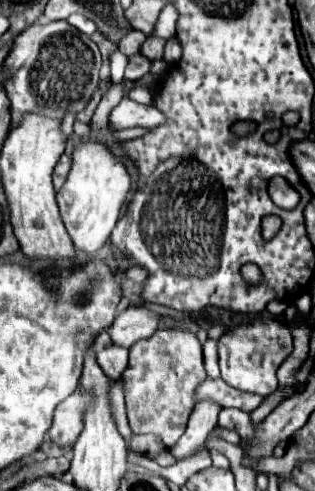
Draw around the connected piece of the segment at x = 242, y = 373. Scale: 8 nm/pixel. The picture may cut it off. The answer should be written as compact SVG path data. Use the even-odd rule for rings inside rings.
M254 320L252 326L234 326L218 340L218 358L220 358L220 374L222 380L230 386L256 392L260 396L270 396L278 390L276 370L278 366L292 354L292 334L290 328L278 320Z

